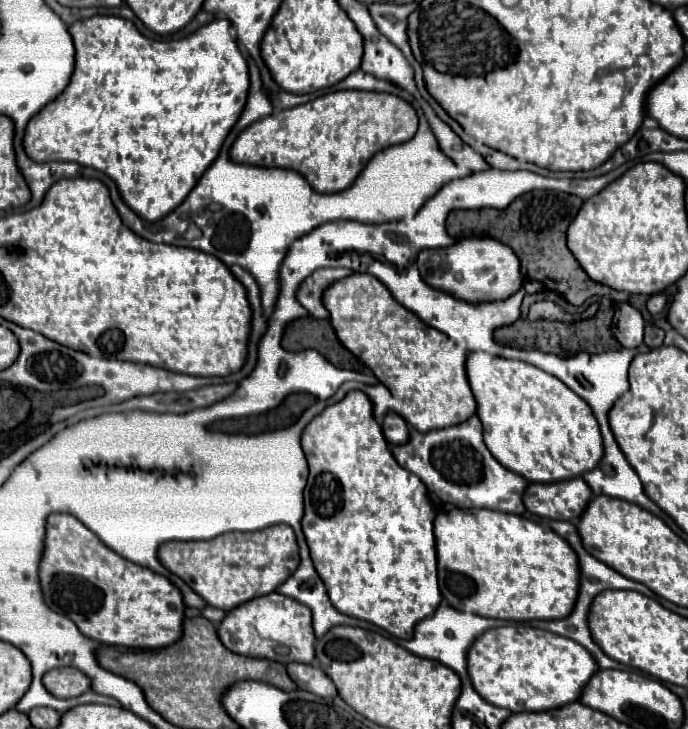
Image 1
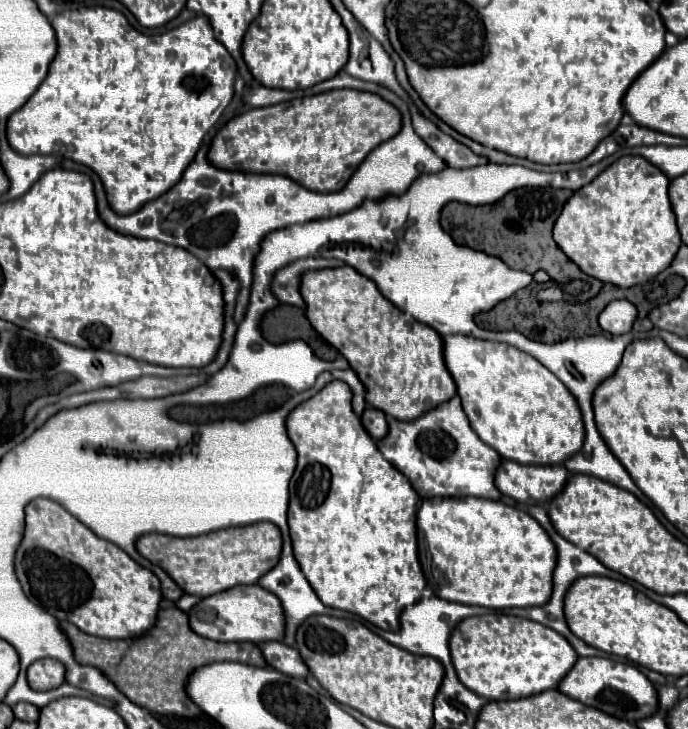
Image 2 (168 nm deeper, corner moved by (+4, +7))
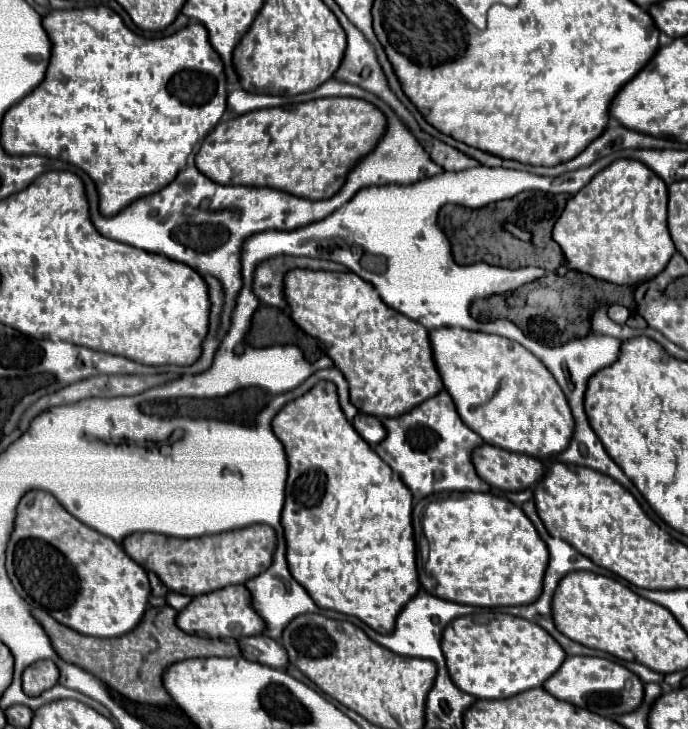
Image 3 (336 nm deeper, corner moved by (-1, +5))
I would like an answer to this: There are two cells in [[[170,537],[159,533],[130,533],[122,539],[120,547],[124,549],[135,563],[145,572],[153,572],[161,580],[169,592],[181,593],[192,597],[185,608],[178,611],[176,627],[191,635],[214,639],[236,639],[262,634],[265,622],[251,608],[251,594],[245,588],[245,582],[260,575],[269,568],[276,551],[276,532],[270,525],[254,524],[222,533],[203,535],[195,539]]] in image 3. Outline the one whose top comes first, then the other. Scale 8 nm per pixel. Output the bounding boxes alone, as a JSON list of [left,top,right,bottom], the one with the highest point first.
[[120,524,276,597],[176,584,265,639]]

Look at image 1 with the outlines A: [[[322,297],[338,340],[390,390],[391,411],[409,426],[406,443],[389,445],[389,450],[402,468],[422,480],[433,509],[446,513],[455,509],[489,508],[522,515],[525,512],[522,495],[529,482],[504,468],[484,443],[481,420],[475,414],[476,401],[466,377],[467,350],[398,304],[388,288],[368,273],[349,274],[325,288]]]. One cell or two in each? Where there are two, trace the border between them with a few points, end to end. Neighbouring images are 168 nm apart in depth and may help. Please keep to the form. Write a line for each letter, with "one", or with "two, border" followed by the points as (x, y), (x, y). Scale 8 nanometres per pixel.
A: two, border (474, 413), (459, 423), (429, 431), (422, 432), (414, 427), (409, 427)

